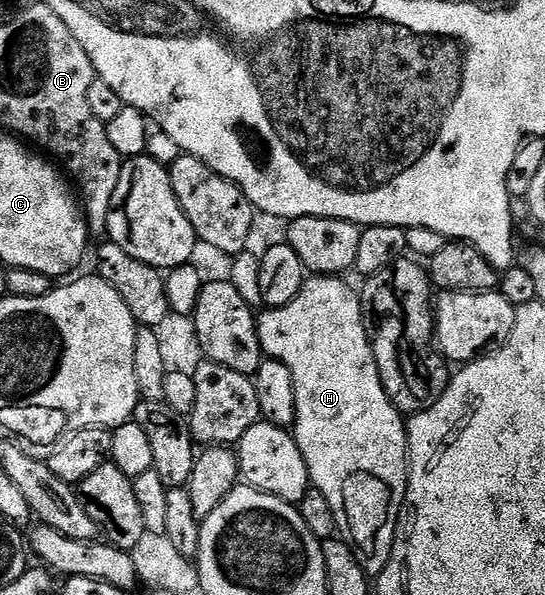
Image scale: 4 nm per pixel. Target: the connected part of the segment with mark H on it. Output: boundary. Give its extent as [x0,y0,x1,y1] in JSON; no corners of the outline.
[257,277,409,577]

